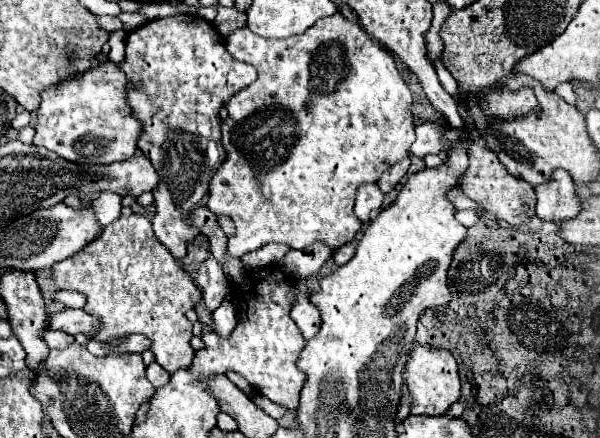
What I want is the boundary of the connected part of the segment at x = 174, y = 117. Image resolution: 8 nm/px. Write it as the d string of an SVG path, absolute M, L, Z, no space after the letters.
M172 16L164 20L152 20L126 38L126 56L118 68L126 74L132 88L128 88L126 98L132 108L132 116L142 124L142 134L138 138L138 150L150 158L154 170L160 176L154 188L156 214L152 218L152 228L156 238L170 250L176 262L180 262L188 252L188 240L198 236L198 228L190 222L192 210L200 204L208 192L208 182L216 172L216 164L224 160L224 148L220 144L220 108L236 94L256 80L256 68L234 60L226 52L226 42L222 34L200 16Z

